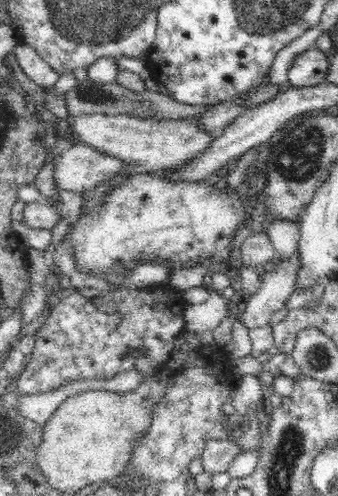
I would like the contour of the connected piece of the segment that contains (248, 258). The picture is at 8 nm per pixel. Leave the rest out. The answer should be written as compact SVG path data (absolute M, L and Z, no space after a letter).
M265 231L252 233L243 242L240 248L243 267L257 268L259 270L270 265L276 256L275 246Z

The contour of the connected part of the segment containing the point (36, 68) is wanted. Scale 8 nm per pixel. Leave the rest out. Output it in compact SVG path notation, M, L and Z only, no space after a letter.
M19 42L14 50L20 68L40 88L48 90L58 82L60 74L56 73L39 55L34 48Z

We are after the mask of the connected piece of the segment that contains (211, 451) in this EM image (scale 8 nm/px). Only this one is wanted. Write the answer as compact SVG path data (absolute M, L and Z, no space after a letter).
M234 438L208 440L201 454L204 472L210 475L226 473L240 453L241 448L236 444Z

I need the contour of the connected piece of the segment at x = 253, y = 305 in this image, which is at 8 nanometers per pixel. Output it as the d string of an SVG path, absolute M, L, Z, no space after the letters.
M294 254L290 260L276 266L272 273L262 272L260 290L252 294L237 318L249 330L272 323L285 310L286 301L295 292L295 280L298 276L300 261Z

